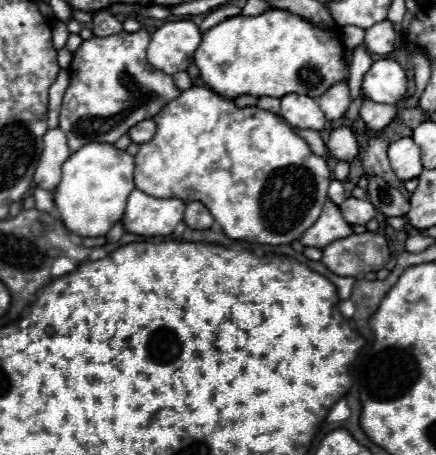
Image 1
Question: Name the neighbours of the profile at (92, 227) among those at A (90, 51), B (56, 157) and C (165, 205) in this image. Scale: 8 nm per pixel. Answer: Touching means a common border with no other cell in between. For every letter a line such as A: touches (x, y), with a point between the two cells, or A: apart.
A: touches (93, 142)
B: touches (61, 173)
C: touches (126, 205)

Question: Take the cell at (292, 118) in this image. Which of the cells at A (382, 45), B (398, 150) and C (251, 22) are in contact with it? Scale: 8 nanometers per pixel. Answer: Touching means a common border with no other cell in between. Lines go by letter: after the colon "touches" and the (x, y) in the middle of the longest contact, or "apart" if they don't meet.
A: apart
B: apart
C: touches (300, 94)

